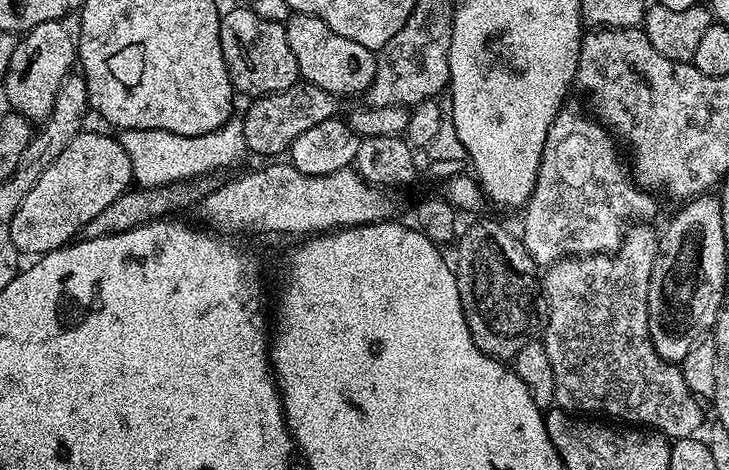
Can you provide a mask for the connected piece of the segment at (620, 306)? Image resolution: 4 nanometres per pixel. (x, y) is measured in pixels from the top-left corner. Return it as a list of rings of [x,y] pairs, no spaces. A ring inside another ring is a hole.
[[[648,222],[633,223],[624,233],[620,249],[614,254],[569,256],[566,260],[547,265],[545,272],[548,273],[542,276],[542,300],[546,305],[542,343],[554,370],[557,409],[569,414],[591,414],[596,418],[611,418],[632,426],[643,426],[675,441],[695,437],[700,432],[705,405],[693,394],[690,386],[686,386],[686,378],[682,378],[679,367],[661,358],[652,345],[648,291],[660,249],[658,232],[652,226]]]

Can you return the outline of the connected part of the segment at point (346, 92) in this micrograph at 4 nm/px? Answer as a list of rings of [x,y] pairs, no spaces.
[[[301,12],[289,15],[286,21],[286,38],[290,38],[290,50],[294,50],[301,77],[330,95],[337,98],[356,96],[359,92],[361,95],[367,93],[374,82],[376,56],[366,46],[358,46],[358,42],[342,38],[342,34],[334,34],[334,30],[330,30],[330,26],[322,22],[322,18],[307,16]]]

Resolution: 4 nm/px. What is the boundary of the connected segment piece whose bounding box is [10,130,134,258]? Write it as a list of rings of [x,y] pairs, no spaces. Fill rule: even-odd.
[[[82,130],[68,143],[66,150],[54,158],[50,170],[34,182],[34,190],[22,198],[22,206],[10,222],[10,238],[17,252],[39,258],[73,243],[110,202],[133,187],[130,158],[126,158],[119,139],[88,131]]]

